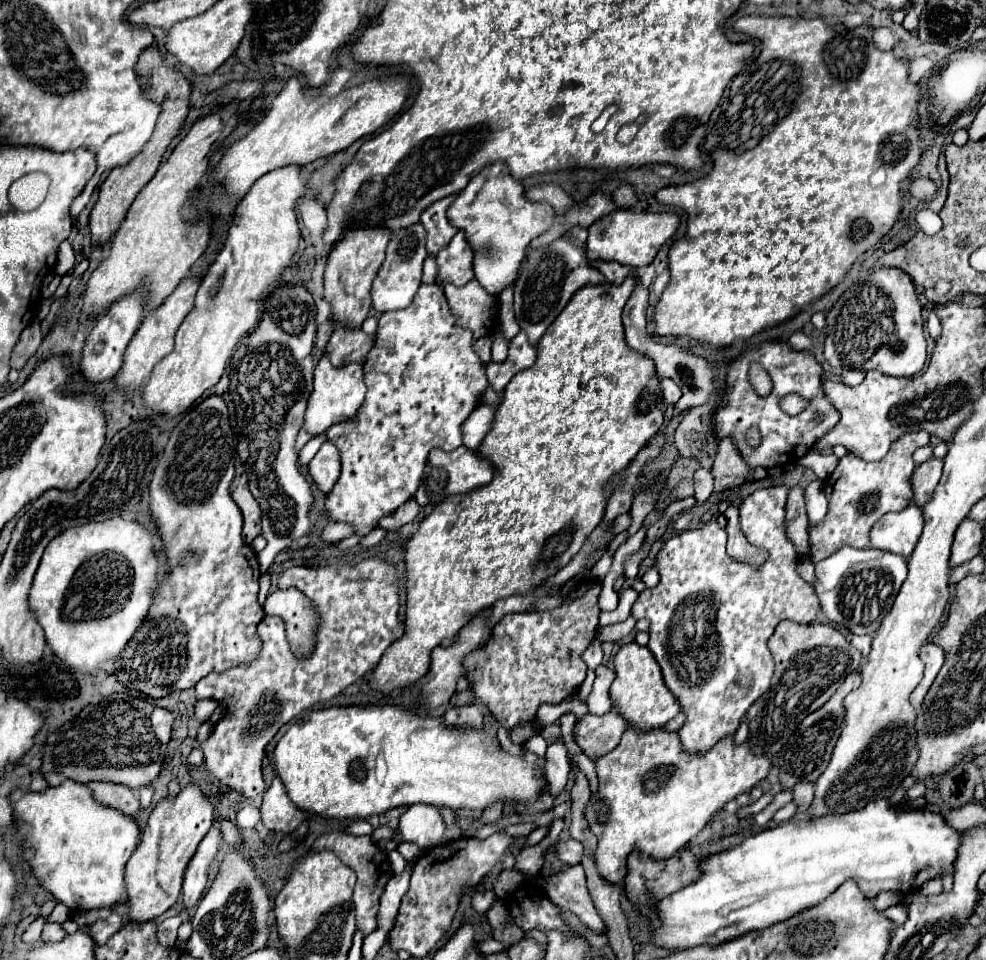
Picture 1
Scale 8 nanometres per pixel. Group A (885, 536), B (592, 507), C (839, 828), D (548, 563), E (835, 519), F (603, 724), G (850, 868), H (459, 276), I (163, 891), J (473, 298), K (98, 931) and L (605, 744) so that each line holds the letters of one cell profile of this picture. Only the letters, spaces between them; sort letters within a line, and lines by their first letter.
A
B D
C G
E
F L
H
I
J
K

